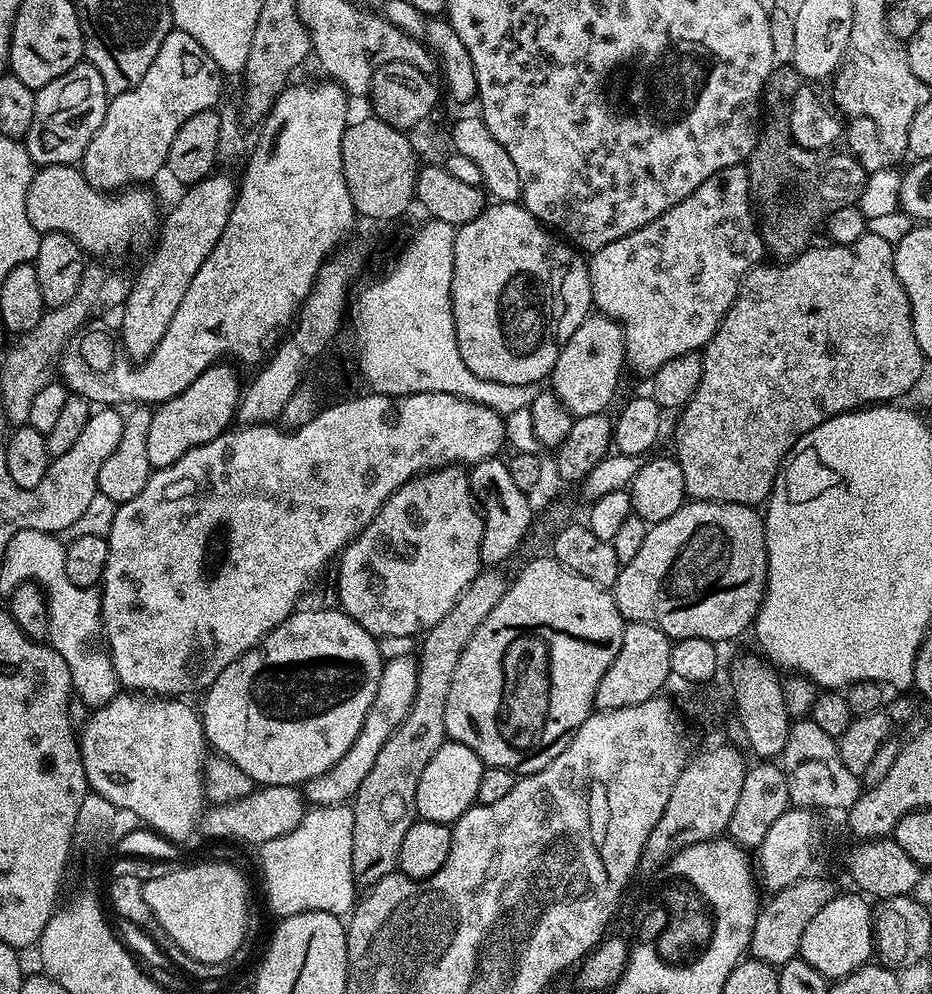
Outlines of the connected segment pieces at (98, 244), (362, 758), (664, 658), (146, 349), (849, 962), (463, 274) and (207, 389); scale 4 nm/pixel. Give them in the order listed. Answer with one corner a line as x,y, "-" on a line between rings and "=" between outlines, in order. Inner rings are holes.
50,164
33,174
26,194
26,216
30,218
30,224
41,234
61,232
74,240
89,257
104,258
100,256
127,250
126,241
116,240
120,236
120,223
123,220
124,232
128,236
134,235
136,228
140,232
157,231
156,200
146,189
144,186
136,186
125,191
123,204
120,200
111,200
113,198
111,195
92,188
79,167
=
412,656
394,658
385,663
382,670
382,678
378,686
378,694
374,698
371,710
364,720
362,730
350,746
344,757
330,770
318,774
313,780
303,785
302,795
309,805
319,807
330,807
332,805
343,805
351,801
356,791
362,786
366,774
374,767
374,761
382,750
382,746
392,737
392,732
406,718
410,706
416,697
418,690
418,664
=
625,623
622,646
606,674
602,674
602,682
598,682
595,707
609,712
651,700
672,676
672,645
670,637
653,624
=
213,174
205,180
191,185
188,192
168,212
168,218
159,225
160,241
152,252
152,257
145,262
131,281
128,297
122,305
124,317
120,320
120,336
122,348
133,361
143,362
155,350
158,342
166,334
174,314
178,314
178,302
190,290
190,282
194,282
194,274
202,270
202,262
214,250
216,243
222,238
222,230
230,218
232,203
236,200
235,179
=
838,894
829,904
822,906
818,914
806,926
798,949
799,959
806,961
825,978
849,976
866,963
874,952
872,943
872,908
863,895
844,896
=
493,203
485,207
478,218
456,228
452,279
454,330
462,362
466,362
478,378
499,384
539,385
543,376
544,379
551,377
552,367
558,362
558,354
568,341
569,332
585,320
592,307
592,287
585,257
534,219
523,203
=
224,362
213,364
201,376
194,378
182,394
170,398
153,411
150,438
146,438
146,455
153,469
170,466
194,446
202,446
229,431
241,401
242,383
235,370
226,365

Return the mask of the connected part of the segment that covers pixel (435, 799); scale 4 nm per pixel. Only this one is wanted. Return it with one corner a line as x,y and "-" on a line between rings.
445,742
426,762
426,770
422,770
422,778
418,782
416,795
416,810
421,820
433,820
439,824
451,825
459,820
463,812
476,803
478,782
482,782
485,764
480,761
478,754
470,750
470,746

